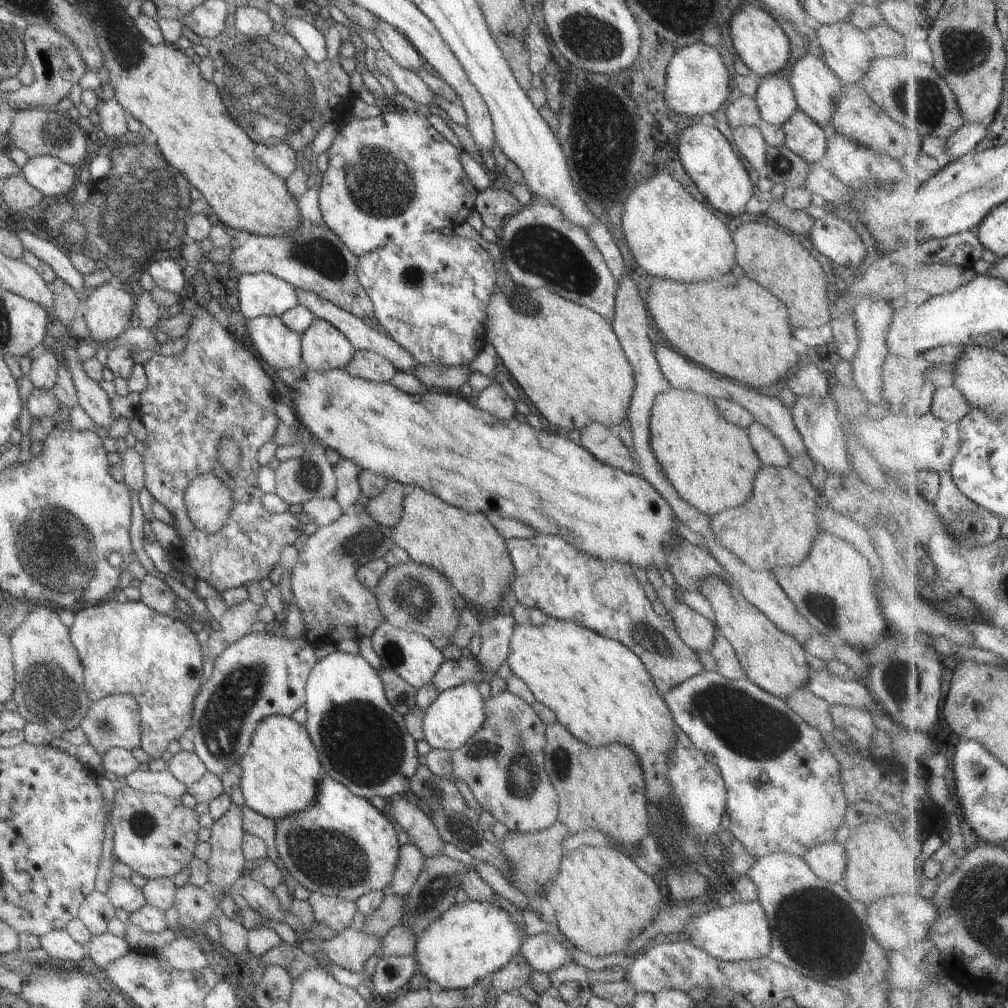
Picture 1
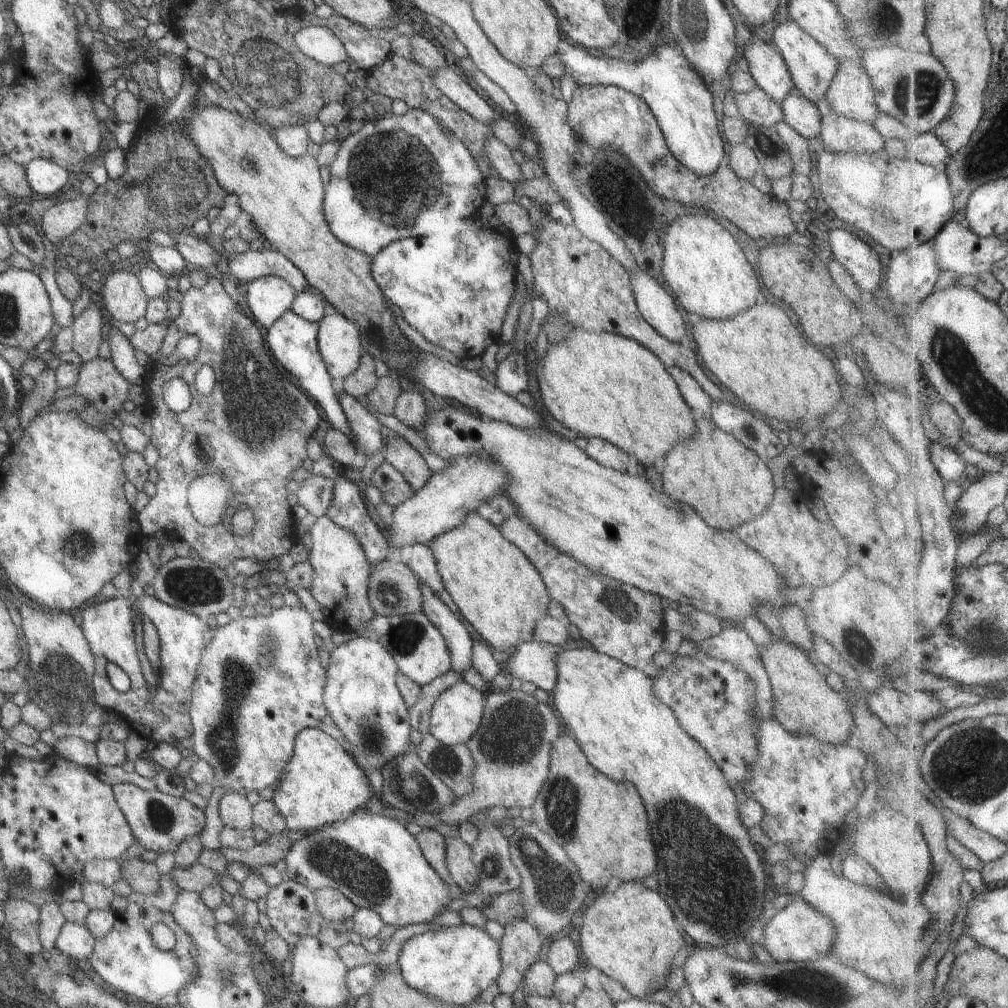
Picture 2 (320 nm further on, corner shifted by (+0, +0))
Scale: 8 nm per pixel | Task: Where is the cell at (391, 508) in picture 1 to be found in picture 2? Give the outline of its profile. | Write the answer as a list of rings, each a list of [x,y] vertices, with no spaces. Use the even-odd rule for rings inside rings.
[[[395,435],[385,440],[383,460],[397,470],[413,492],[417,492],[431,475],[423,458],[403,438]]]

